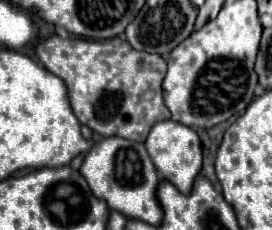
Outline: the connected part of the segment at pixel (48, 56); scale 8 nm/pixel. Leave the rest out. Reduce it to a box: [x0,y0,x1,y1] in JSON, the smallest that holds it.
[36,35,170,143]

